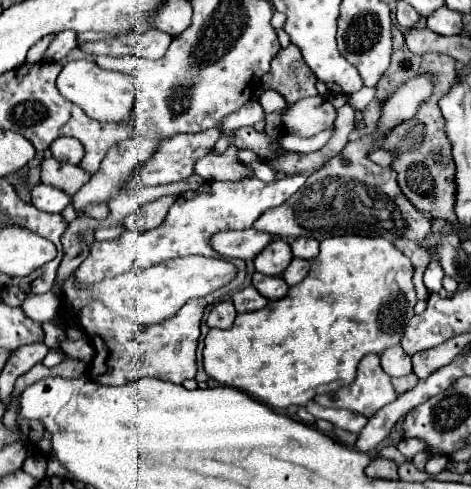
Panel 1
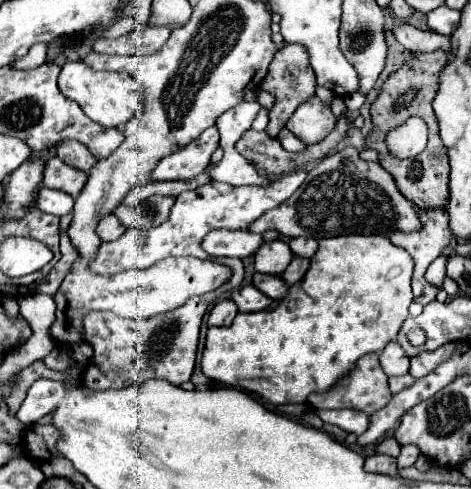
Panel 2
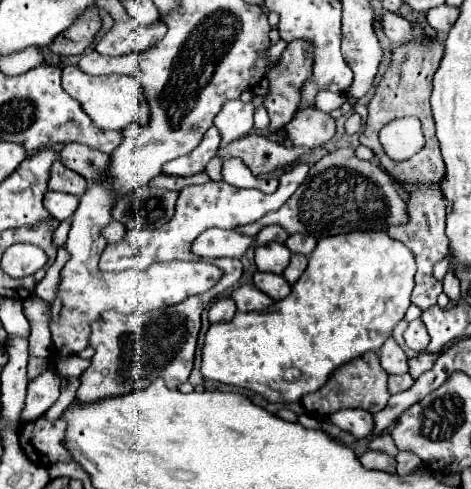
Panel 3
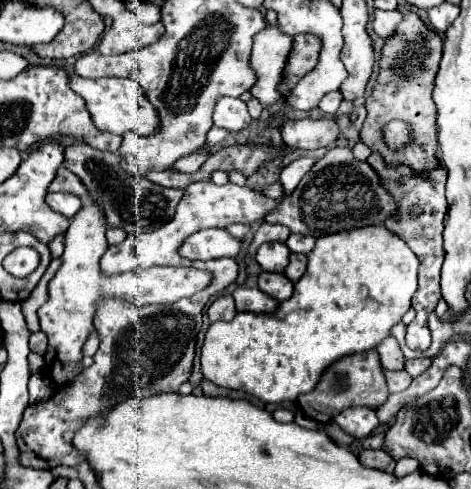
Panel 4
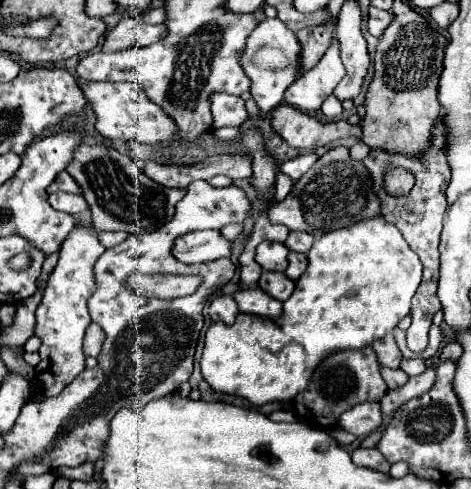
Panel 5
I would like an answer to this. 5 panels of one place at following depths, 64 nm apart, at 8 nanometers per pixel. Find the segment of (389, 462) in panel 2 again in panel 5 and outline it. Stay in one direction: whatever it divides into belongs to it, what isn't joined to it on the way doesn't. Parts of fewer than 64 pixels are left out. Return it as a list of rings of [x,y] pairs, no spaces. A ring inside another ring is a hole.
[[[356,448],[352,452],[352,462],[356,466],[364,466],[370,470],[378,470],[378,472],[388,472],[390,464],[384,460],[384,456],[380,454],[378,448]]]

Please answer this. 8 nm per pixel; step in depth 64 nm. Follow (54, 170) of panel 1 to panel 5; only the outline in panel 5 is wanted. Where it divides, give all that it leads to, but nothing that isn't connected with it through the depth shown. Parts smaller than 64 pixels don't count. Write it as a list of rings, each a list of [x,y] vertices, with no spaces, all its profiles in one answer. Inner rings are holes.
[[[60,172],[56,176],[56,180],[46,188],[48,194],[54,194],[54,192],[68,192],[68,194],[80,194],[80,186],[72,180],[72,176],[68,176],[68,172]]]

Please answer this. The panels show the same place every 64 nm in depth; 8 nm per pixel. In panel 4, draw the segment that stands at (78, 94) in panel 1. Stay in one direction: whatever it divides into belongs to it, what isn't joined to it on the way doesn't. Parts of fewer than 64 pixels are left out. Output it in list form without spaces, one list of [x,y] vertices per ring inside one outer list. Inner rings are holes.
[[[70,74],[70,82],[72,82],[72,90],[76,90],[86,100],[86,108],[98,130],[118,134],[118,136],[124,136],[126,132],[138,132],[140,136],[152,136],[160,130],[158,112],[148,102],[148,98],[144,96],[144,92],[142,92],[140,84],[136,84],[136,80],[128,80],[128,78],[90,80],[90,78]]]

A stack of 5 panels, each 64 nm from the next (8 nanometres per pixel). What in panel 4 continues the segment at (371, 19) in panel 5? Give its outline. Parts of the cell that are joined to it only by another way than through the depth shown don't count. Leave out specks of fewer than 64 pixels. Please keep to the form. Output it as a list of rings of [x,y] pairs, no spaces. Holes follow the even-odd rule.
[[[374,10],[374,20],[372,20],[372,28],[378,36],[388,38],[400,24],[402,16],[398,10],[394,12],[386,12],[386,10]]]

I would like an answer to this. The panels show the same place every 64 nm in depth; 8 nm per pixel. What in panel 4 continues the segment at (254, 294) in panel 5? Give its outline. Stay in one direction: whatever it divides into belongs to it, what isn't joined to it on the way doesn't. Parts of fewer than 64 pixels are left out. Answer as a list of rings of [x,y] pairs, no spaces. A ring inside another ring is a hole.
[[[240,286],[232,292],[236,300],[238,312],[254,312],[254,314],[272,314],[278,308],[278,300],[272,300],[272,296],[260,292],[258,288],[246,288]]]

